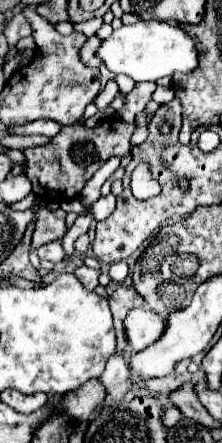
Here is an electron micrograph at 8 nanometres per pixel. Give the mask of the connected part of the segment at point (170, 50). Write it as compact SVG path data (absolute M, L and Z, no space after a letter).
M140 20L132 26L120 26L110 38L102 40L96 56L110 72L126 74L134 82L156 82L158 78L172 76L174 72L192 72L198 62L196 46L188 34L184 34L184 30L176 24L160 20Z

